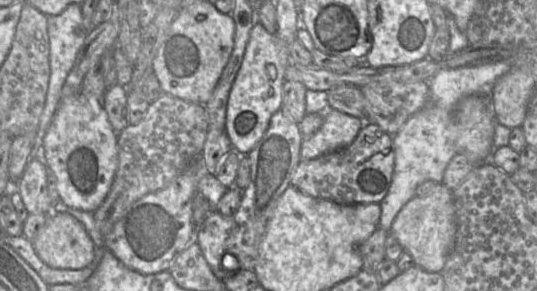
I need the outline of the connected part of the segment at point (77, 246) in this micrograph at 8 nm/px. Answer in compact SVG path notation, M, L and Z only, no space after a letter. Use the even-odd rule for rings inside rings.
M66 212L49 214L45 225L31 243L38 257L52 268L79 270L89 266L96 258L96 245L87 233L83 223Z

